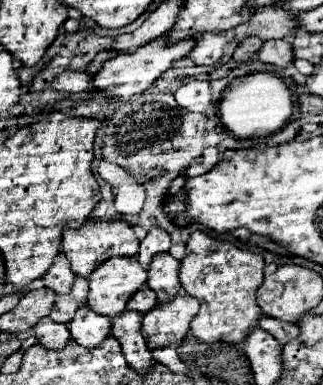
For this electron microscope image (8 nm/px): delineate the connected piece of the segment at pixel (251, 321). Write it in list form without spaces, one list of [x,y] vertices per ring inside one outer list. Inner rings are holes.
[[[203,232],[191,234],[179,278],[183,290],[201,302],[201,310],[191,322],[191,332],[199,342],[241,344],[247,334],[257,328],[263,312],[259,310],[255,292],[263,282],[263,266],[265,262],[259,254],[235,248],[229,242],[213,240]]]

